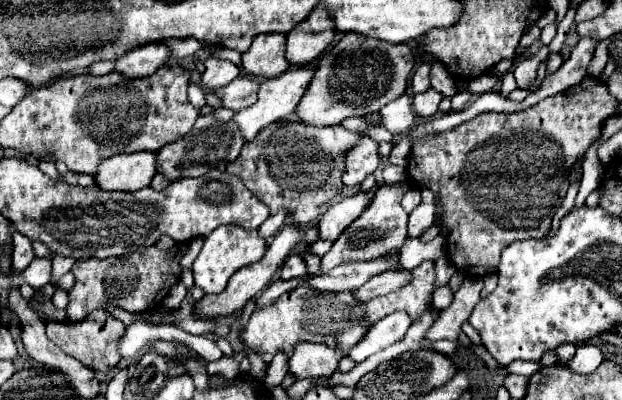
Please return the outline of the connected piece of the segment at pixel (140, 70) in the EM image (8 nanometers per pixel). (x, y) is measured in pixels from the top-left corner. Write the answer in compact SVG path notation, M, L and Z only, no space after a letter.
M143 44L143 48L133 48L115 60L115 70L127 78L151 76L169 60L169 50L163 44Z

